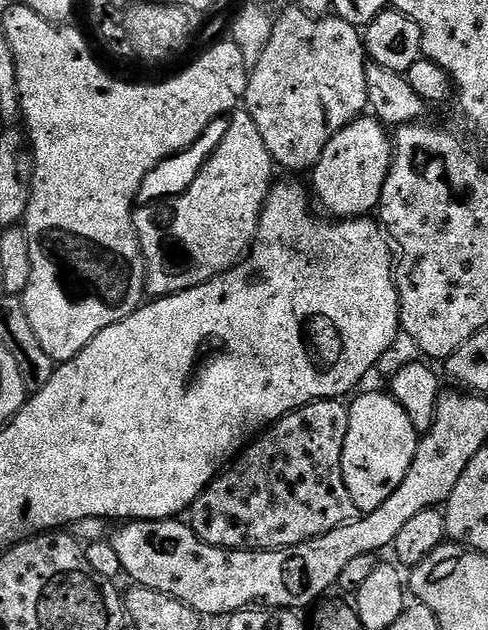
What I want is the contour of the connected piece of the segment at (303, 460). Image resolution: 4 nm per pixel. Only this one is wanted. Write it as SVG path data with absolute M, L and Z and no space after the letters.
M339 398L314 400L252 439L191 505L189 523L199 538L209 546L236 550L292 548L356 519L360 513L349 498L343 477L343 447L349 426L349 408L343 403Z

